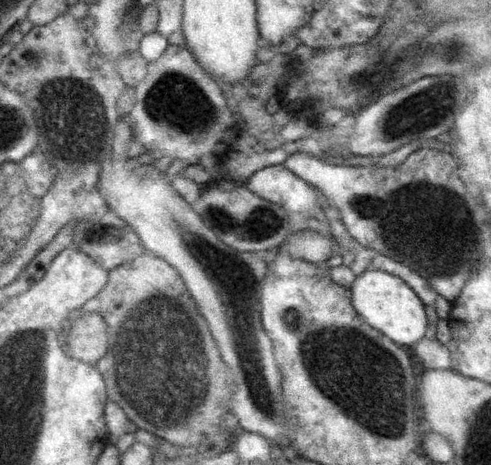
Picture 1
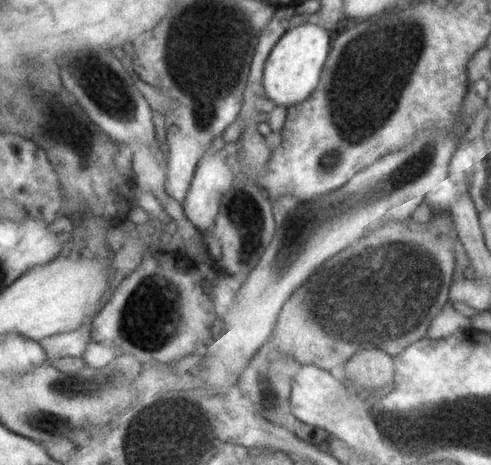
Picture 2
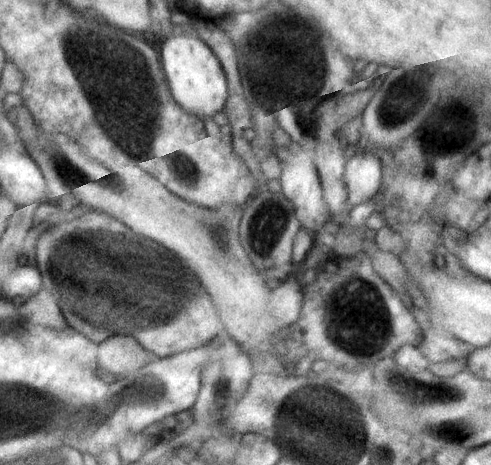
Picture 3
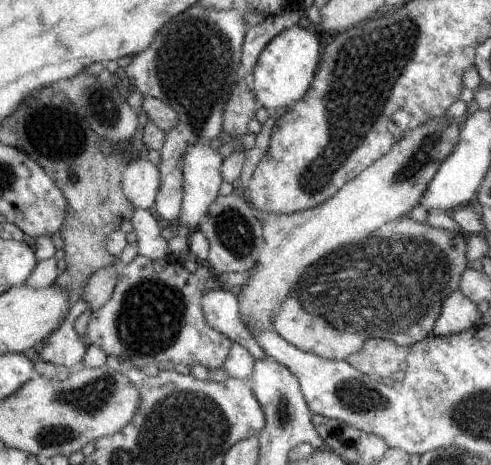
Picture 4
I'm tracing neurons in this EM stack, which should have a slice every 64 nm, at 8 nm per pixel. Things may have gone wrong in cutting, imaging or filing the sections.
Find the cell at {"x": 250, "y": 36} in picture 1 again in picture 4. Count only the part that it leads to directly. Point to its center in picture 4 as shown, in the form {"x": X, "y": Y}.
{"x": 14, "y": 322}

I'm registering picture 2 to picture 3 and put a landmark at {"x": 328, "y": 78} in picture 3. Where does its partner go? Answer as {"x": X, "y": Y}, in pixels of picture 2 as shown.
{"x": 163, "y": 65}

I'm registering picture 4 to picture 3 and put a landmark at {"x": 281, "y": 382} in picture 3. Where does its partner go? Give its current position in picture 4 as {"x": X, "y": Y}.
{"x": 220, "y": 386}

